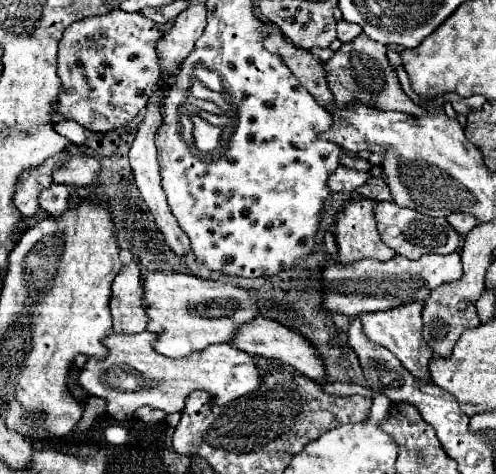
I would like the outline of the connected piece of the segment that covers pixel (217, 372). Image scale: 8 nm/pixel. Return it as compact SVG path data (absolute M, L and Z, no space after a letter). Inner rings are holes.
M144 330L140 334L110 334L104 346L108 348L108 356L102 360L88 358L78 372L78 384L88 394L106 400L106 412L116 422L130 420L140 406L158 408L166 414L182 412L186 396L194 390L210 392L216 404L228 404L260 384L260 368L254 364L254 358L230 344L212 344L184 358L166 358L152 350L150 332Z

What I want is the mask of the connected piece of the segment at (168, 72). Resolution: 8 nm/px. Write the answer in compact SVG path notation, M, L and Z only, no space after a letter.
M196 2L188 6L174 22L174 26L162 34L156 44L160 60L160 88L168 90L174 86L182 62L188 58L196 40L202 36L206 26L206 6Z

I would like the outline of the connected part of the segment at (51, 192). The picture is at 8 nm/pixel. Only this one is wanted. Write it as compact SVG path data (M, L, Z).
M52 182L50 188L44 188L38 196L38 202L40 202L40 208L44 208L48 214L52 216L58 216L66 210L68 206L68 196L70 196L70 190L64 186L64 184L56 184Z

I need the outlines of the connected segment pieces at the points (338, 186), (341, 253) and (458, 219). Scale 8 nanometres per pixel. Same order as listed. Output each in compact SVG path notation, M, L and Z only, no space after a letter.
M338 166L334 170L334 174L330 174L330 190L332 192L354 192L358 186L362 186L366 180L370 178L368 172L358 172L358 170L350 170L344 166Z
M360 196L354 200L348 200L340 212L334 216L334 240L338 244L338 260L344 264L350 264L350 260L362 260L362 258L374 258L374 260L390 260L396 252L388 248L378 232L378 222L374 218L376 200Z
M462 212L450 214L450 216L448 216L448 222L450 222L460 234L468 234L468 232L478 224L478 220L474 220L474 216L462 214Z

